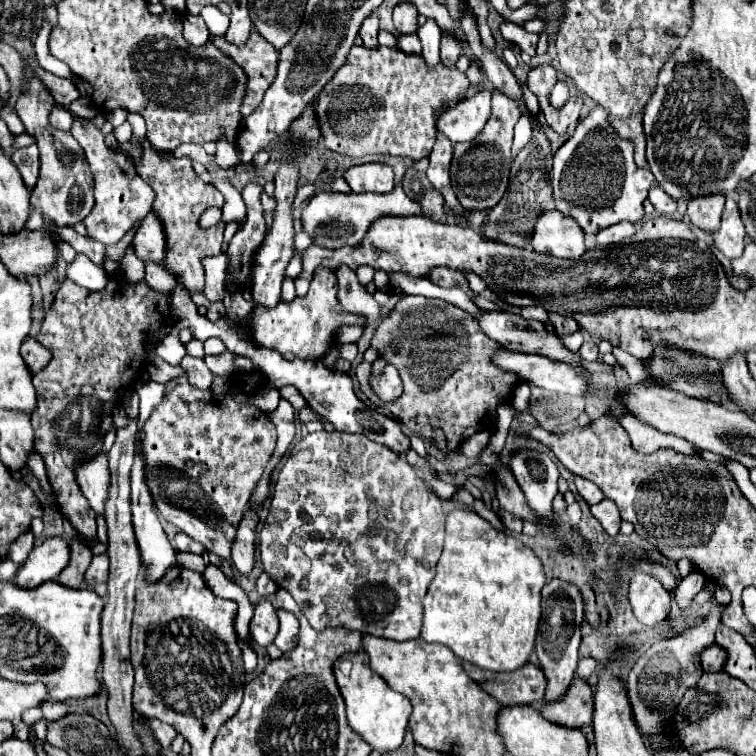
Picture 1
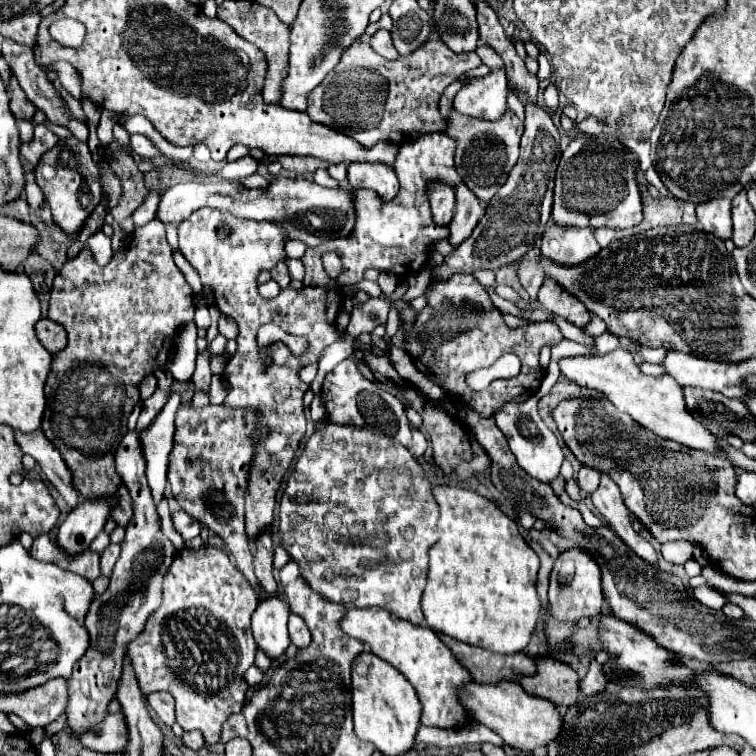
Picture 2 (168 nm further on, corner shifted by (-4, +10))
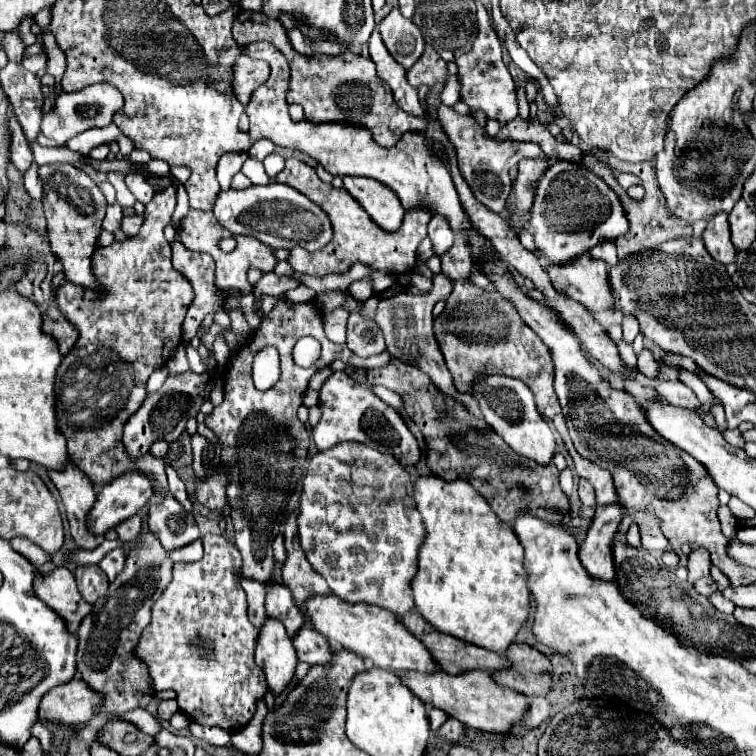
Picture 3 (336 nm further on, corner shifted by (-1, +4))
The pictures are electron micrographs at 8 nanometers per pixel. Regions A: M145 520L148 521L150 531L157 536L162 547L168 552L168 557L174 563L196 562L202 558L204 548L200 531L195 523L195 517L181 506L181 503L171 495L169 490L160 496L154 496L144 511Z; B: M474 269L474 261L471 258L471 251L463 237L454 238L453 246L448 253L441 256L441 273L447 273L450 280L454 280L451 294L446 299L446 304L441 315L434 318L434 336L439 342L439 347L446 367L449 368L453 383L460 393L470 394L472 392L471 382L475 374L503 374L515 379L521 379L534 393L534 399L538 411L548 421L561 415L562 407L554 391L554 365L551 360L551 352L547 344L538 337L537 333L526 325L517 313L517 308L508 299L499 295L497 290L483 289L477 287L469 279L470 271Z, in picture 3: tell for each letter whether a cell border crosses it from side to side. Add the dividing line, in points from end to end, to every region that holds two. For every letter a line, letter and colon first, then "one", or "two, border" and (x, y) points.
A: two, border (200, 538), (183, 545), (167, 551)
B: one

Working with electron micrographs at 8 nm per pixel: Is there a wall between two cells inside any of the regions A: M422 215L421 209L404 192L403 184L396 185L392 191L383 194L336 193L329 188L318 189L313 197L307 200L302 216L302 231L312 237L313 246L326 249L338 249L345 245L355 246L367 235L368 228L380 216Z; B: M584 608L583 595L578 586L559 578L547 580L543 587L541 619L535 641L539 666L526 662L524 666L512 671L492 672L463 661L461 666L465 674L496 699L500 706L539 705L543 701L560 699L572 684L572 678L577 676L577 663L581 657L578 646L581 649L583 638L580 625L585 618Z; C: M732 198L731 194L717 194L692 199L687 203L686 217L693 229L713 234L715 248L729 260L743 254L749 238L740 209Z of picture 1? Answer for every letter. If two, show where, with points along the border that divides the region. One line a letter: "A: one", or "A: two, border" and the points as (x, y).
A: one
B: two, border (540, 666), (546, 681), (543, 700)
C: two, border (725, 196), (720, 215), (719, 229), (712, 233)

